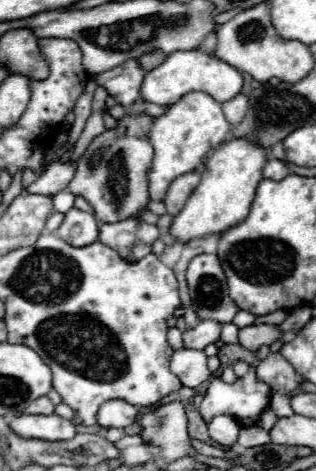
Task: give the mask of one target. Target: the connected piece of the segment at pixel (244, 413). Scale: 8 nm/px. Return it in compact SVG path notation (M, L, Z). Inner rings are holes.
M251 366L249 372L243 378L237 378L233 384L225 384L221 378L213 378L213 382L209 384L207 394L199 406L199 412L205 422L211 422L215 416L225 414L225 416L235 418L241 426L255 426L261 412L269 406L269 402L271 402L271 388L267 388L267 384L257 380L255 368Z

